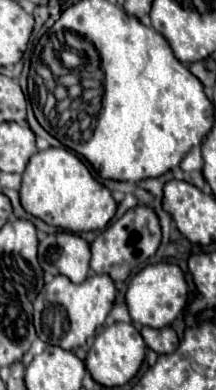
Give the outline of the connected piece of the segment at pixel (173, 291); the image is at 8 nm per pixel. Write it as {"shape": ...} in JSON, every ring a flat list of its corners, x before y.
{"shape":[[150,264,142,268,130,282,126,292,126,304,130,310,130,318,134,324,150,326,150,328,164,328,170,326,178,314,184,310,188,302,188,286,184,280,182,270,176,264]]}

